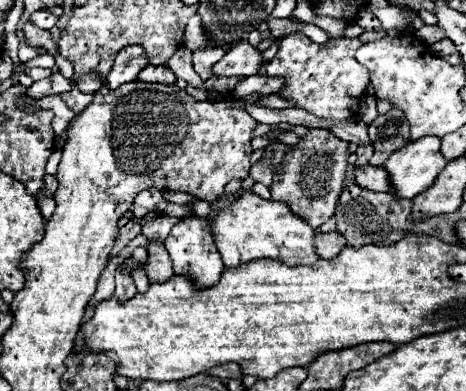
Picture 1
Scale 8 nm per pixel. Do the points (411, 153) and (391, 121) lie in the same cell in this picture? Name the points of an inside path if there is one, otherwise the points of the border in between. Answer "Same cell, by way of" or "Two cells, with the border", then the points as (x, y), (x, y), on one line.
Two cells, with the border (384, 165), (384, 162), (396, 150), (399, 150), (410, 141)

